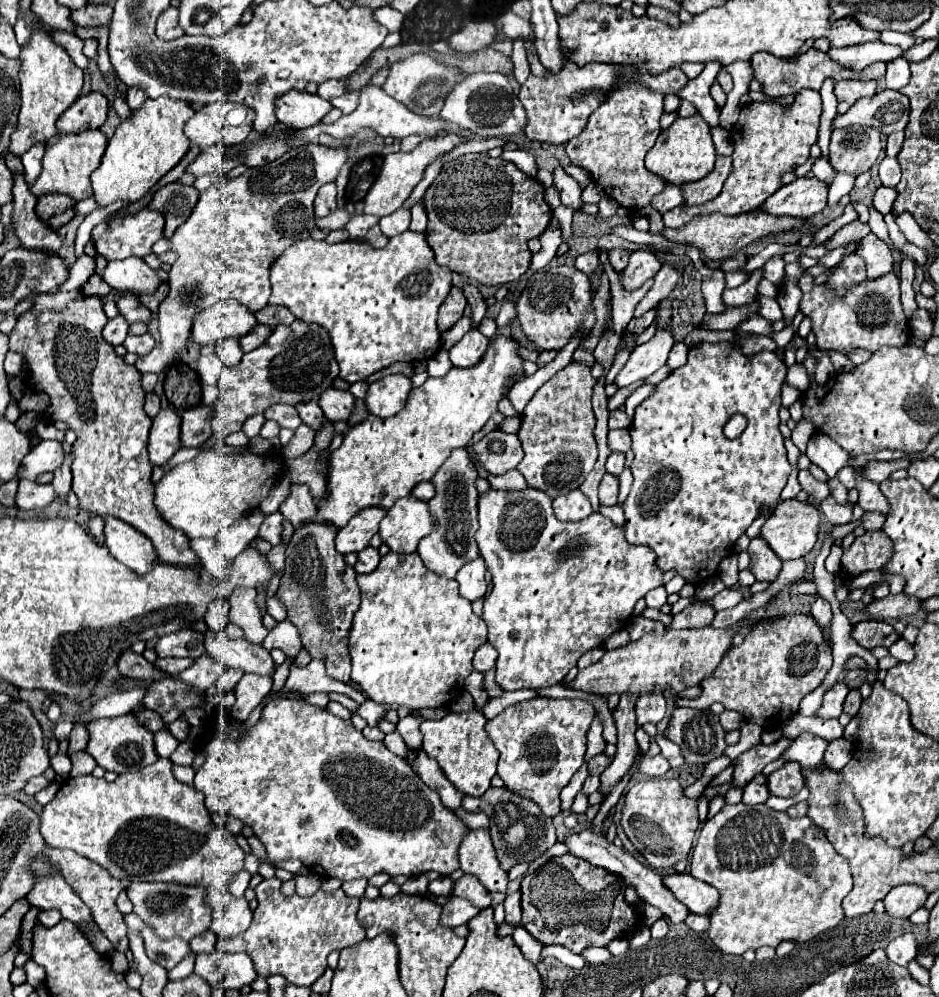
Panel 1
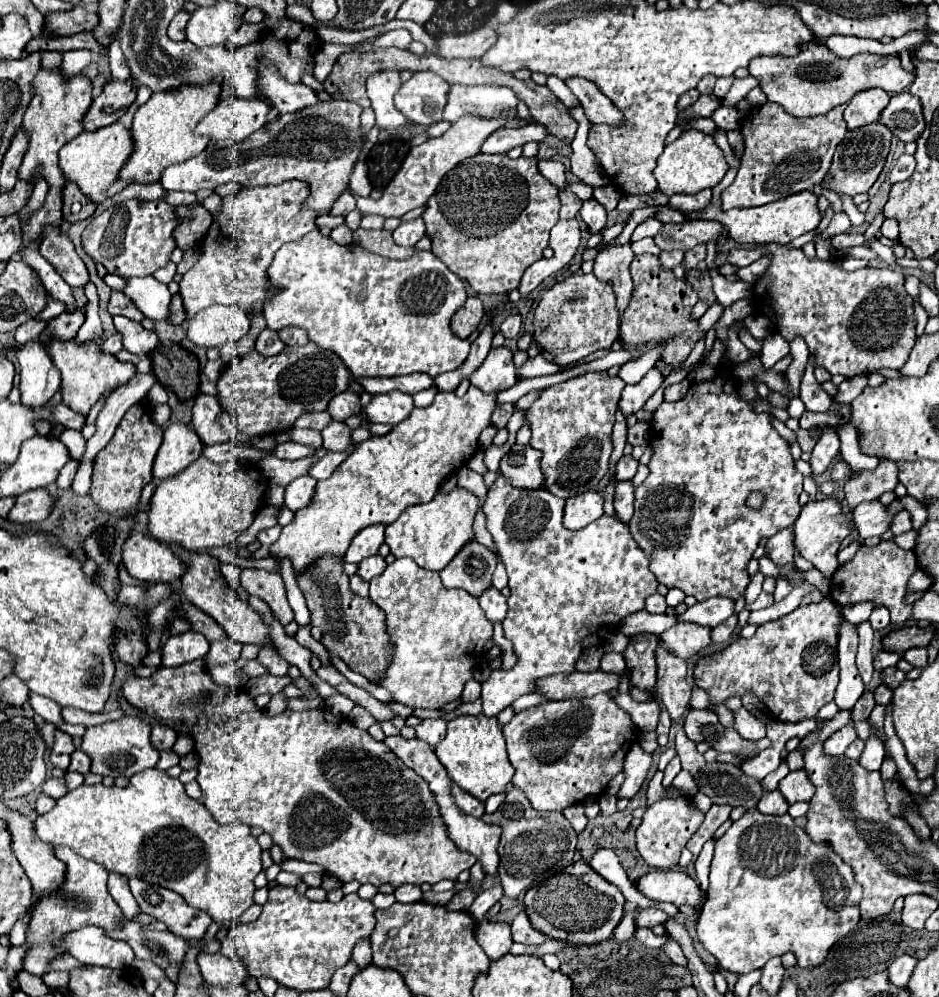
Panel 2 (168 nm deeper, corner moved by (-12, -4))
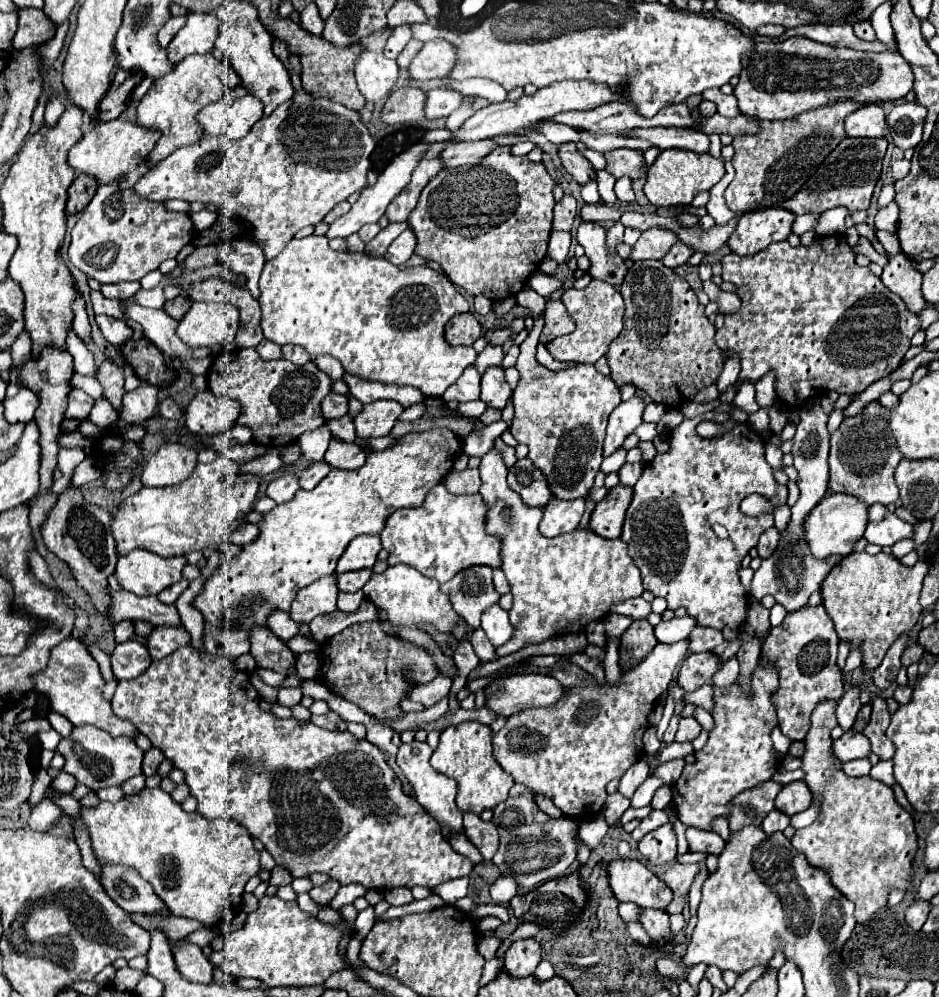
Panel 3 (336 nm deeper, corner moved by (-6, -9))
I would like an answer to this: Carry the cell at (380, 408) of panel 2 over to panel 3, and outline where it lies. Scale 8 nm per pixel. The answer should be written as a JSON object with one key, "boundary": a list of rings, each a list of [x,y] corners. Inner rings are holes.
{"boundary":[[[377,400],[363,406],[361,414],[355,418],[357,438],[387,436],[401,412],[403,412],[403,406],[395,400]]]}

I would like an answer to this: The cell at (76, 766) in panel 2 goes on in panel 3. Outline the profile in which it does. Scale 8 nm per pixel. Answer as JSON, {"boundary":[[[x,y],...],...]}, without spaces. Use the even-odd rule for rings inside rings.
{"boundary":[[[59,772],[59,776],[51,782],[51,788],[55,788],[55,790],[59,790],[59,792],[65,792],[65,794],[69,794],[73,788],[77,786],[77,780],[73,778],[73,774],[69,774],[69,772]]]}

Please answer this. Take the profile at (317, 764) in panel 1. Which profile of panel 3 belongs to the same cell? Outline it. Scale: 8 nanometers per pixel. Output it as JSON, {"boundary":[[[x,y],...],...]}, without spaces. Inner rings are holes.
{"boundary":[[[191,646],[179,648],[177,652],[173,652],[173,656],[167,656],[161,662],[153,662],[147,672],[143,672],[141,676],[133,678],[133,680],[119,680],[117,684],[117,692],[111,700],[113,704],[113,712],[135,724],[135,728],[139,732],[143,732],[153,746],[161,748],[165,758],[169,758],[175,768],[185,772],[185,782],[191,788],[191,796],[197,798],[197,812],[205,818],[227,818],[233,820],[241,826],[245,826],[249,830],[249,834],[253,838],[259,838],[267,852],[273,856],[273,860],[277,862],[277,866],[283,866],[285,870],[289,870],[293,874],[293,878],[303,878],[311,872],[323,872],[327,874],[331,880],[337,880],[341,886],[345,884],[361,884],[367,890],[375,888],[375,890],[391,890],[397,886],[427,886],[427,888],[435,888],[447,880],[453,878],[461,878],[461,876],[469,876],[469,872],[473,870],[473,864],[469,858],[457,854],[449,840],[441,834],[439,824],[425,812],[425,808],[421,808],[421,804],[417,802],[415,796],[407,794],[403,790],[403,782],[395,776],[393,768],[387,764],[383,752],[373,746],[367,740],[357,740],[353,734],[349,732],[331,732],[325,728],[315,726],[313,722],[301,722],[295,718],[277,718],[271,712],[261,712],[259,710],[259,703],[261,697],[256,688],[250,682],[248,672],[243,672],[233,668],[233,664],[225,658],[211,658],[209,654],[199,654],[197,650],[193,650]]]}

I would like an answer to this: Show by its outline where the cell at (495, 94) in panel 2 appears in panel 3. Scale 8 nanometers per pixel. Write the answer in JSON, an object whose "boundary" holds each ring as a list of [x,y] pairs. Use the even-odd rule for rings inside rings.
{"boundary":[[[435,88],[427,92],[427,106],[425,106],[425,116],[429,120],[439,120],[439,118],[449,118],[461,104],[465,102],[465,96],[457,90],[445,90],[445,88]]]}

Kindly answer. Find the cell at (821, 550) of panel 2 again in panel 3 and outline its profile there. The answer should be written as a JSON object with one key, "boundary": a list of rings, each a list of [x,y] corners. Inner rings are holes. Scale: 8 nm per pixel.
{"boundary":[[[831,494],[823,498],[805,518],[803,522],[803,536],[807,540],[807,546],[817,560],[825,560],[831,554],[847,556],[851,554],[855,542],[865,532],[865,520],[867,520],[867,506],[861,504],[861,500],[845,494]]]}

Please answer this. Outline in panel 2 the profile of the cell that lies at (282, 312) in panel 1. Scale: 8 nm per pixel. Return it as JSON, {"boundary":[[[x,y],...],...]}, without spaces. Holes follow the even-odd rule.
{"boundary":[[[285,327],[285,329],[279,331],[279,337],[287,345],[307,345],[309,343],[307,333],[303,329],[299,329],[299,327]]]}

